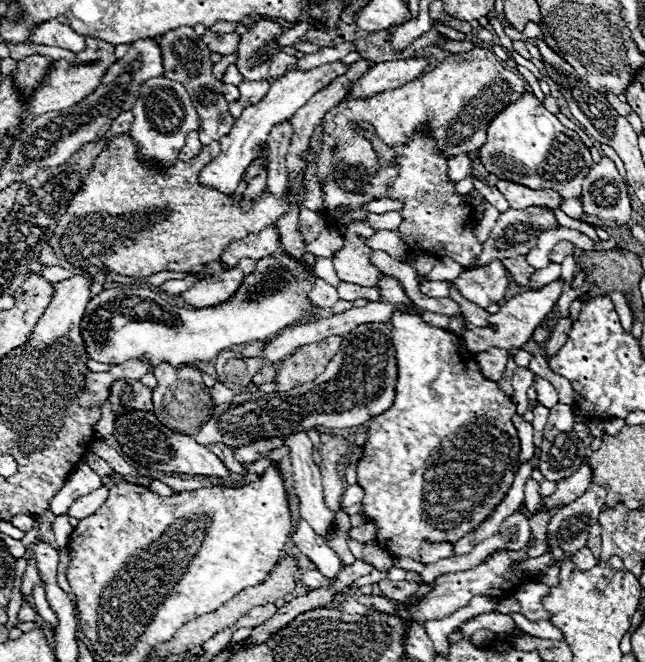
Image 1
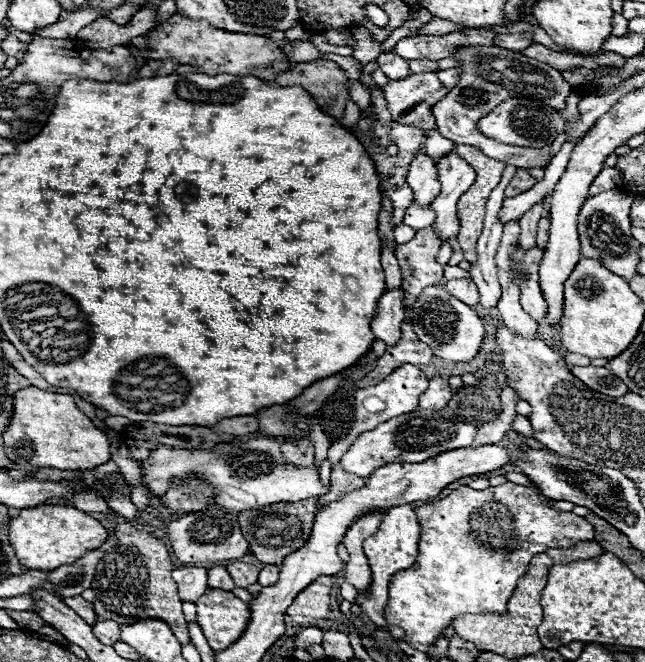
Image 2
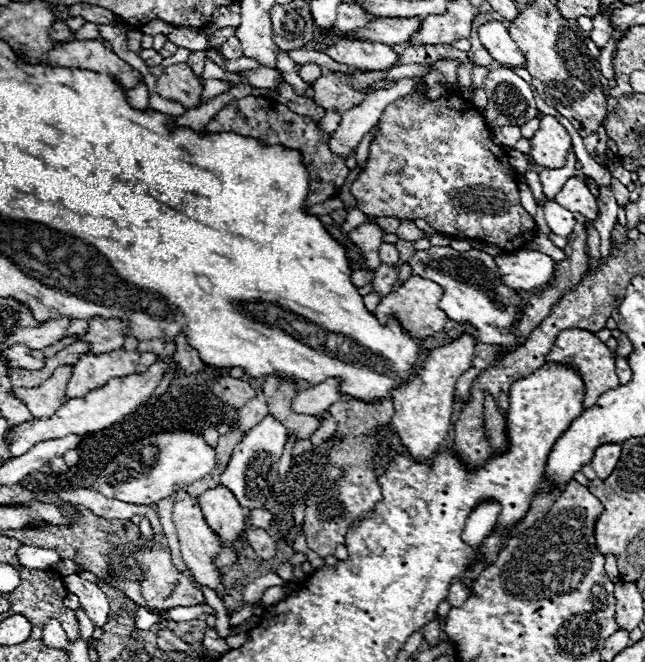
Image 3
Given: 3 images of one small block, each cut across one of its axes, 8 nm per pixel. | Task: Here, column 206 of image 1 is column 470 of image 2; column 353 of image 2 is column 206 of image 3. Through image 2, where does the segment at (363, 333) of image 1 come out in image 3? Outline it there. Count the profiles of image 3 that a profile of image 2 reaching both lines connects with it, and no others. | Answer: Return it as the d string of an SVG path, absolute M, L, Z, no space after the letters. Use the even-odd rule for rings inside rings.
M164 432L158 436L148 436L130 444L106 464L102 474L92 484L92 490L104 494L106 498L116 498L128 504L152 506L158 500L176 492L176 488L186 488L206 474L212 472L216 464L216 452L204 442L200 434L192 432Z

